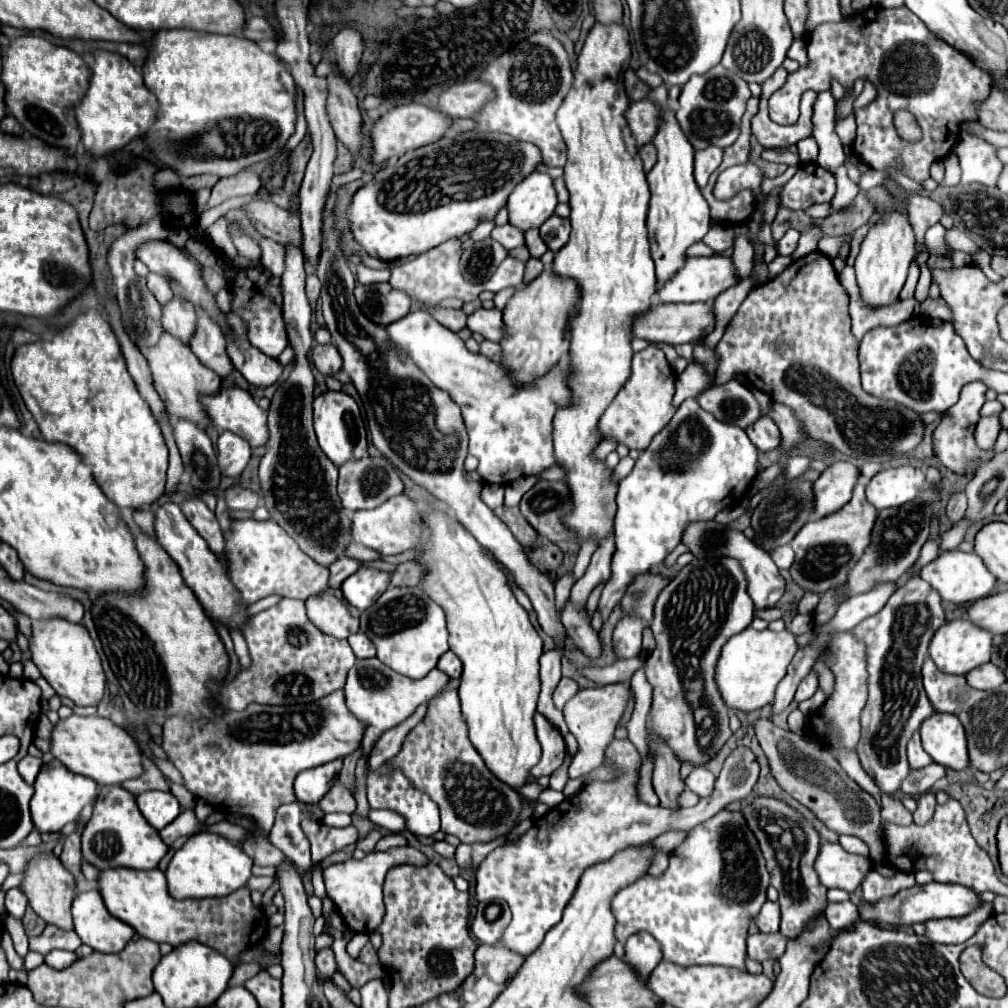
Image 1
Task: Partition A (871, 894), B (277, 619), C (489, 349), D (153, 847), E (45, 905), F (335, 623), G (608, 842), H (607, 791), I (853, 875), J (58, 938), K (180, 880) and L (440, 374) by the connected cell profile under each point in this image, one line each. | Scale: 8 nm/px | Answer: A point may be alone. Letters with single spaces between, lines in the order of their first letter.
A
B
C
D
E
F
G H
I
J
K
L

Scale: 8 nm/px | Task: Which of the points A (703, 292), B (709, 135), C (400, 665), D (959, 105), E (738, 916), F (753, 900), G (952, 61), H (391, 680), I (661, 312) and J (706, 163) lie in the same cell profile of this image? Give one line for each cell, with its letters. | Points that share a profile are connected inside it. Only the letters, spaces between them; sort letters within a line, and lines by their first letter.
A
B
C
D G
E F
H
I
J

